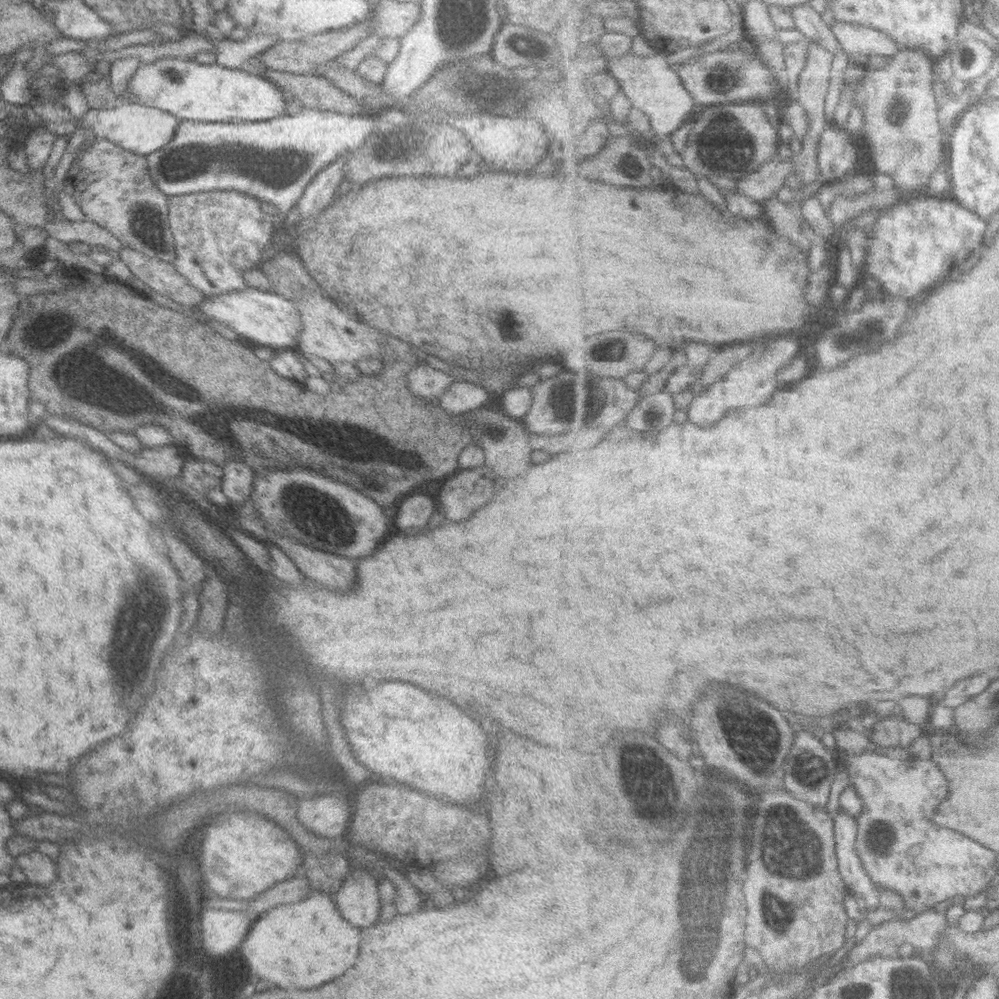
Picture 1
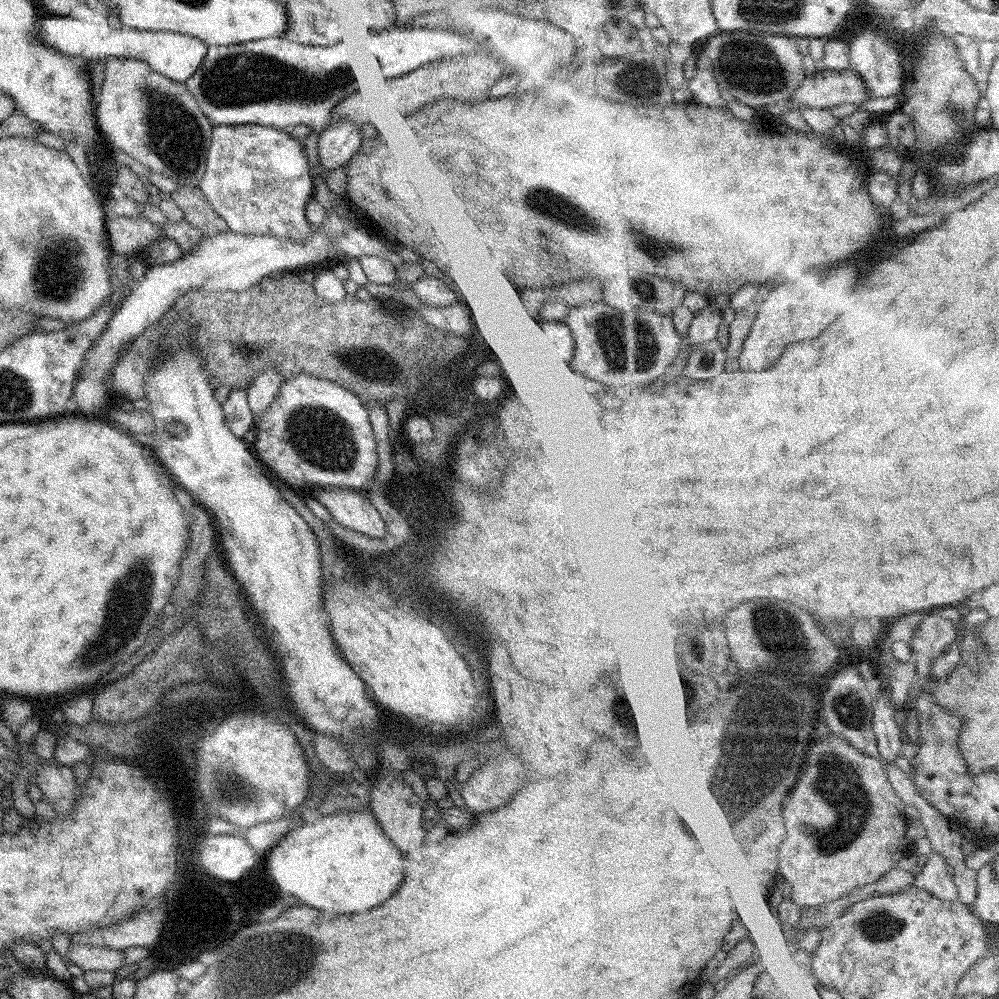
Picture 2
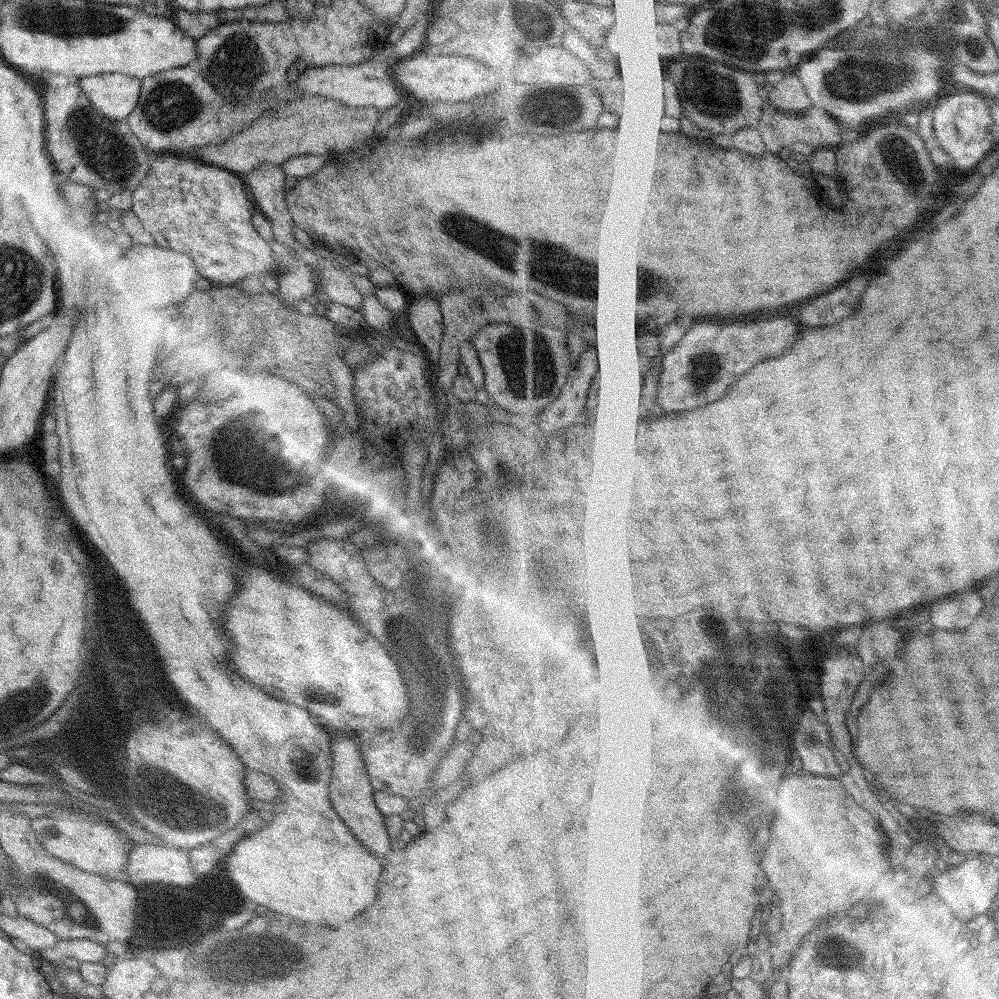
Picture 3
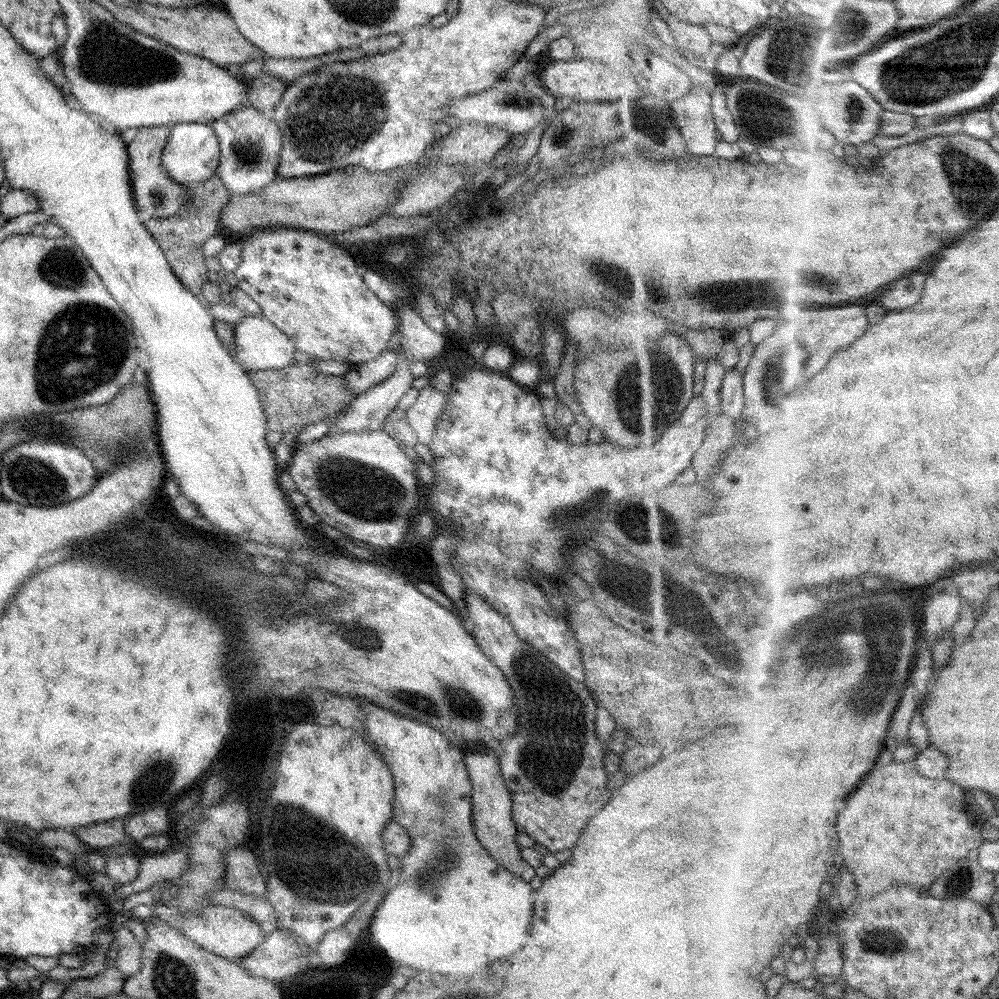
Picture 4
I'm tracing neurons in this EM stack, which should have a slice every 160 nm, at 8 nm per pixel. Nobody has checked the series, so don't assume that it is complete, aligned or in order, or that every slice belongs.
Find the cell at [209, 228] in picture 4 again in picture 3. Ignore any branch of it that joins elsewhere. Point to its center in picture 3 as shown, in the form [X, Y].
[79, 198]

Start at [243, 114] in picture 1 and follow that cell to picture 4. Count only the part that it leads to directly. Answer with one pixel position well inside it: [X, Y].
[127, 79]

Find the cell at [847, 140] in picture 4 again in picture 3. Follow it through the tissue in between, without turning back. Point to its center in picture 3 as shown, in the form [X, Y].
[791, 96]

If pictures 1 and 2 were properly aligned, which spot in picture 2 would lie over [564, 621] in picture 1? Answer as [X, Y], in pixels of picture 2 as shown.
[568, 589]

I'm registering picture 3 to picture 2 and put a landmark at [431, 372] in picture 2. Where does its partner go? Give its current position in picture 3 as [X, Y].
[401, 380]

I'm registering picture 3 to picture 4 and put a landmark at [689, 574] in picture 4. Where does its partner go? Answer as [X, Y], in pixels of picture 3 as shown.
[554, 543]

